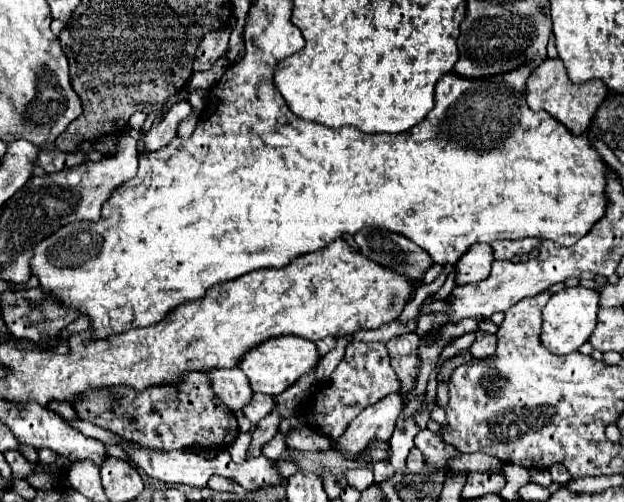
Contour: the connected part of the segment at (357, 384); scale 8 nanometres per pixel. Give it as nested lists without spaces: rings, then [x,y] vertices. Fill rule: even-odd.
[[[351,342],[345,348],[345,356],[339,362],[339,366],[333,370],[329,386],[323,388],[311,402],[307,410],[307,424],[317,428],[321,434],[325,434],[331,440],[337,440],[347,424],[369,404],[379,402],[387,394],[399,392],[399,378],[393,372],[389,364],[389,354],[385,348],[385,342]]]

